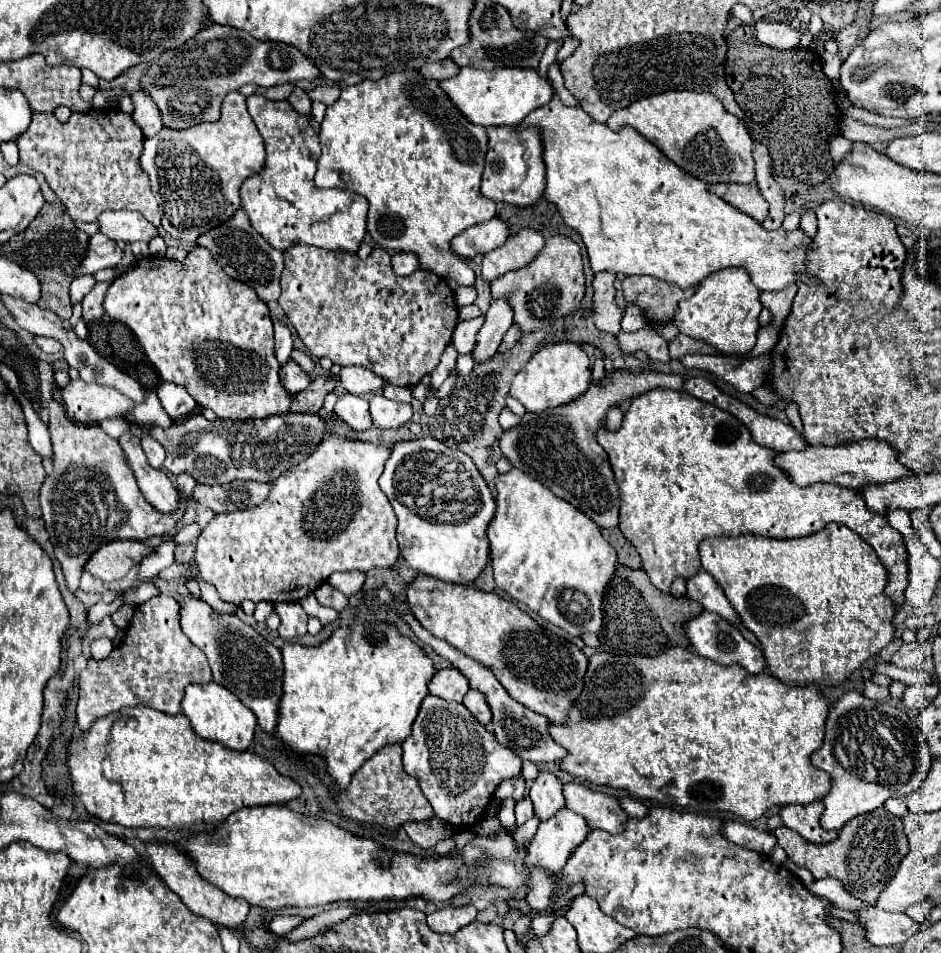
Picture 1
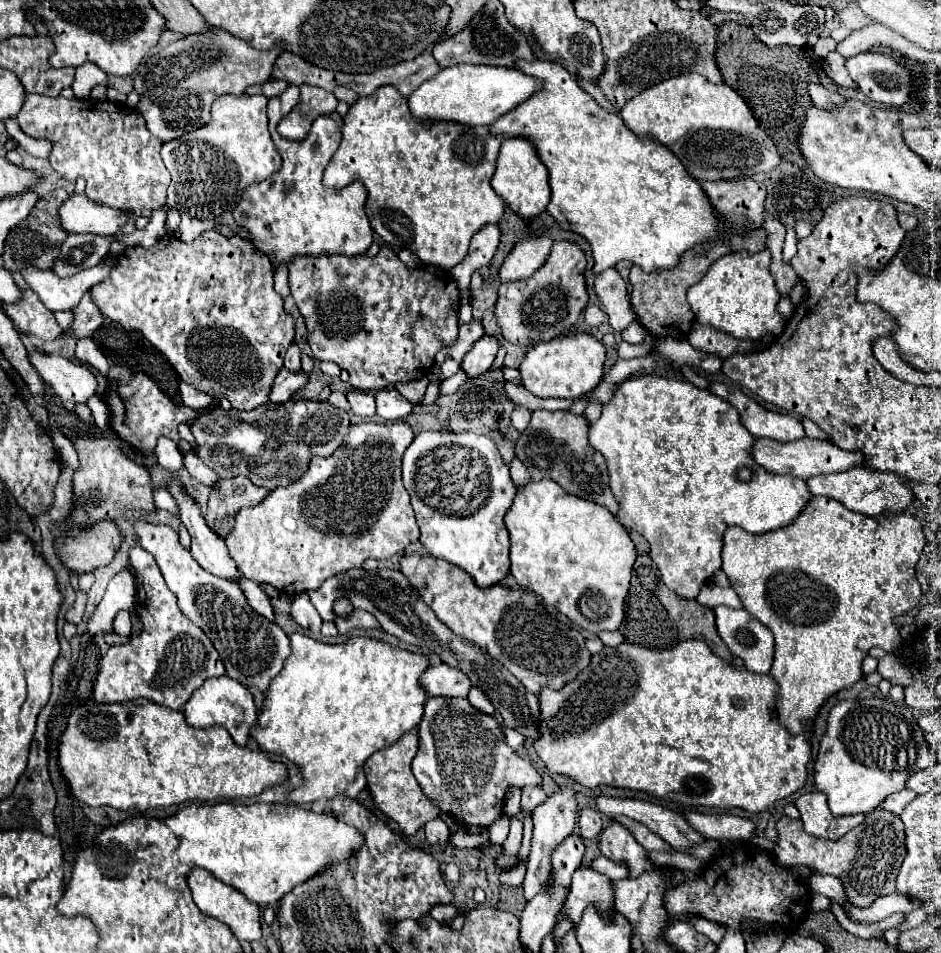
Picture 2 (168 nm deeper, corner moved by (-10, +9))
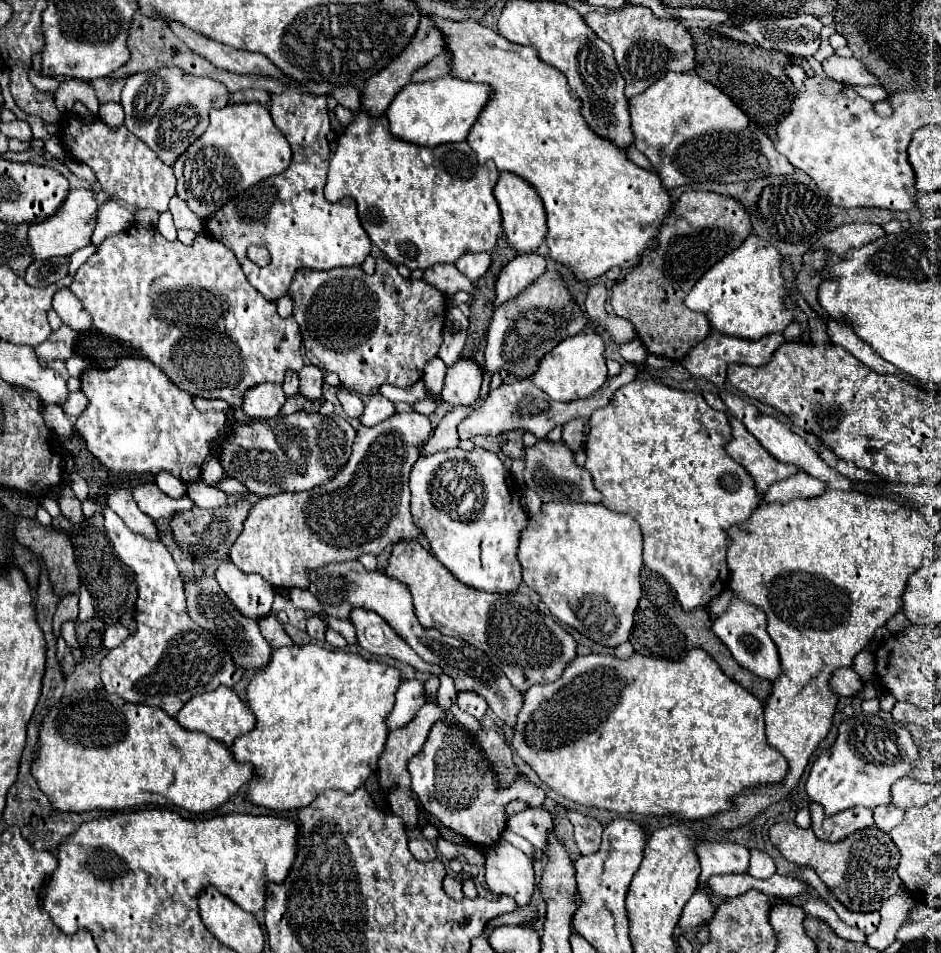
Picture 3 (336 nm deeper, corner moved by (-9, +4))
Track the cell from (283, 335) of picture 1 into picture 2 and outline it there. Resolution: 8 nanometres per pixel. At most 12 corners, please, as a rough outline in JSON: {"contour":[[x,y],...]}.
{"contour":[[292,344],[286,352],[284,366],[300,368],[300,348]]}

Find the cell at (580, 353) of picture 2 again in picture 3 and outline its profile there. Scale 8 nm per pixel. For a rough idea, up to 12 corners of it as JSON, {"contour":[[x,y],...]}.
{"contour":[[601,335],[563,339],[531,381],[555,401],[607,381]]}

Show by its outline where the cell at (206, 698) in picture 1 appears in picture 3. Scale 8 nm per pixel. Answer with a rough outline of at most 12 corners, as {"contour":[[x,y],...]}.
{"contour":[[233,689],[193,697],[175,719],[231,747],[255,727]]}

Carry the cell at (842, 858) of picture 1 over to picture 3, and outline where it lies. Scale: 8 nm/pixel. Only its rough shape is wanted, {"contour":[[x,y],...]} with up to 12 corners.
{"contour":[[777,823],[787,861],[811,867],[849,911],[905,893],[899,851],[875,827],[827,843]]}

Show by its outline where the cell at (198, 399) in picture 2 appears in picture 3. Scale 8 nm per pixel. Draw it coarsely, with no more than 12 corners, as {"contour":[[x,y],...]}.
{"contour":[[199,399],[193,403],[199,411],[229,411],[227,401]]}

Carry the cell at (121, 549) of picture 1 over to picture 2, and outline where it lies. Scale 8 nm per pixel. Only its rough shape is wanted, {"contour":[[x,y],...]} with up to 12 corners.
{"contour":[[114,522],[56,524],[56,552],[76,574],[110,564],[122,544]]}

